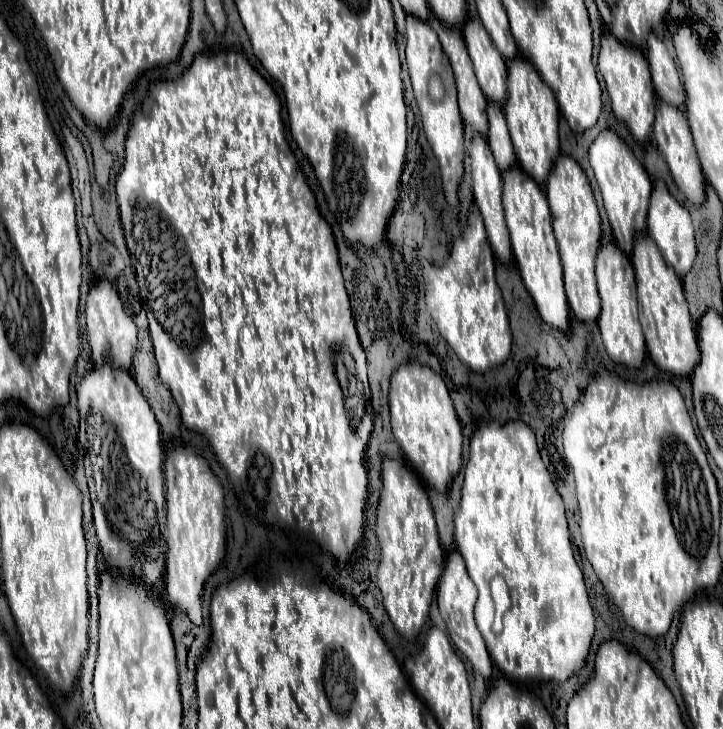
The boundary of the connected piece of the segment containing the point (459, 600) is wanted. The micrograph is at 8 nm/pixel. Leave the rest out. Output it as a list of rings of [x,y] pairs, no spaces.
[[[453,551],[447,555],[447,563],[437,587],[437,603],[439,603],[439,613],[447,623],[451,641],[455,643],[455,647],[467,657],[467,661],[473,665],[473,669],[483,675],[485,679],[491,677],[493,665],[491,665],[491,657],[487,653],[485,641],[477,629],[475,623],[475,603],[477,603],[477,589],[473,585],[473,581],[469,581],[469,575],[465,573],[465,561],[461,557],[461,553]]]

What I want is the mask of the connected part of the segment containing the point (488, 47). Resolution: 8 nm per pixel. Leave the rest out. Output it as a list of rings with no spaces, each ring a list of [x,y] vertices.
[[[467,19],[463,29],[463,41],[467,45],[469,57],[475,65],[475,75],[479,79],[479,85],[487,99],[505,103],[505,81],[507,81],[507,65],[501,53],[493,49],[493,41],[489,41],[489,35],[485,29],[481,29],[481,21]]]

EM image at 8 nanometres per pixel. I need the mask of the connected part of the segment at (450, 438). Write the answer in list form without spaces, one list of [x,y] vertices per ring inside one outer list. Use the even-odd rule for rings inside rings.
[[[409,361],[391,377],[391,425],[413,469],[437,491],[445,491],[461,467],[461,425],[455,415],[445,381],[431,367]]]

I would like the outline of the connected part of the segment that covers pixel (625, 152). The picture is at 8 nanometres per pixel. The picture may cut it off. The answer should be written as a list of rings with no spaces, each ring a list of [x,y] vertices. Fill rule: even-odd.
[[[605,129],[599,133],[599,137],[589,147],[589,163],[595,171],[605,211],[609,217],[609,223],[613,227],[615,243],[631,255],[635,233],[645,233],[647,229],[647,209],[649,209],[649,197],[653,191],[653,181],[645,167],[639,163],[639,159],[633,155],[629,145],[611,129]]]

